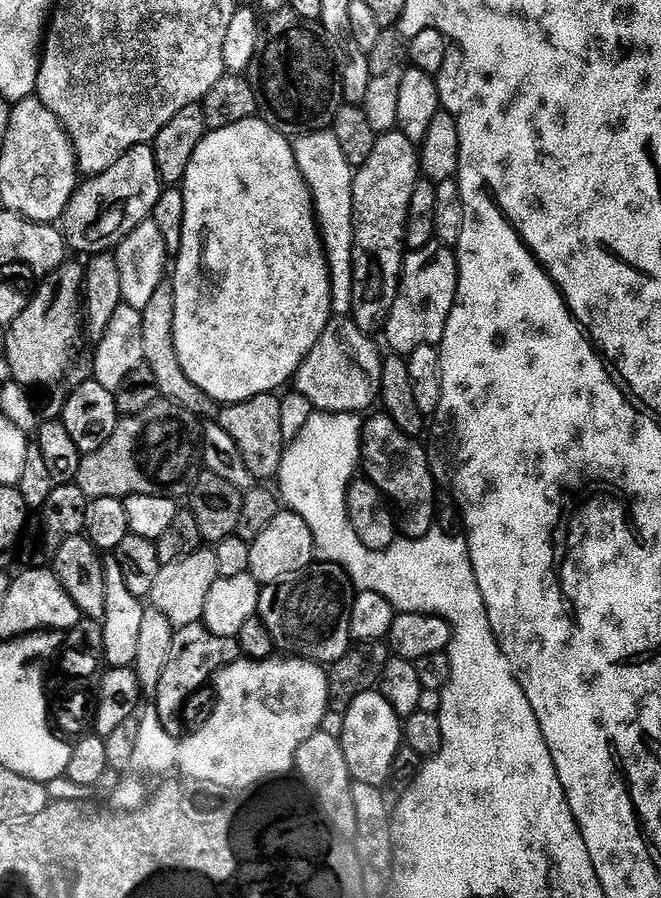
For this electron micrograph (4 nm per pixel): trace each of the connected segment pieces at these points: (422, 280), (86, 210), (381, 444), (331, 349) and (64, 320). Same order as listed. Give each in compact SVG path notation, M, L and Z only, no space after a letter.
M433 242L417 252L409 251L404 257L404 270L400 274L400 293L396 296L394 310L384 327L383 335L395 355L411 356L418 346L439 345L444 337L450 310L456 301L460 265L451 247Z
M146 144L134 146L122 154L110 170L87 177L77 187L62 217L67 247L87 254L111 253L135 227L151 217L161 191L158 166L151 147Z
M386 414L379 415L369 415L360 429L360 455L363 463L369 464L366 476L394 505L399 531L407 539L417 540L433 531L438 516L436 476L432 473L427 450L419 444L421 441L406 435Z
M333 318L329 320L322 338L310 350L308 357L300 364L294 377L295 391L310 400L316 410L322 412L354 412L364 414L372 403L377 403L380 394L380 383L383 380L385 357L380 356L380 348L373 337L364 332L351 318Z
M67 263L64 267L52 273L43 284L37 287L27 306L18 314L18 318L7 329L8 332L8 368L12 371L11 379L24 388L49 388L52 391L52 401L42 408L43 415L48 418L60 418L64 414L64 403L69 394L79 384L92 376L92 358L90 344L84 341L84 273L85 265Z

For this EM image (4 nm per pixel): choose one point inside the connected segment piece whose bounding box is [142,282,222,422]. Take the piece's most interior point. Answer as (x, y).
(160, 355)

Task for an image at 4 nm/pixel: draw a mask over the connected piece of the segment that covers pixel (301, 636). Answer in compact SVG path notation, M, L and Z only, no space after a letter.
M316 562L291 583L261 587L258 617L272 635L275 647L284 651L281 653L333 666L354 644L350 634L350 614L354 610L357 591L346 570L337 564Z

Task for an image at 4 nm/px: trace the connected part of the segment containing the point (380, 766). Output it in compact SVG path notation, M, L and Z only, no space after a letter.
M378 690L366 691L347 703L340 741L351 779L355 783L385 787L398 750L404 744L404 726L391 702Z

